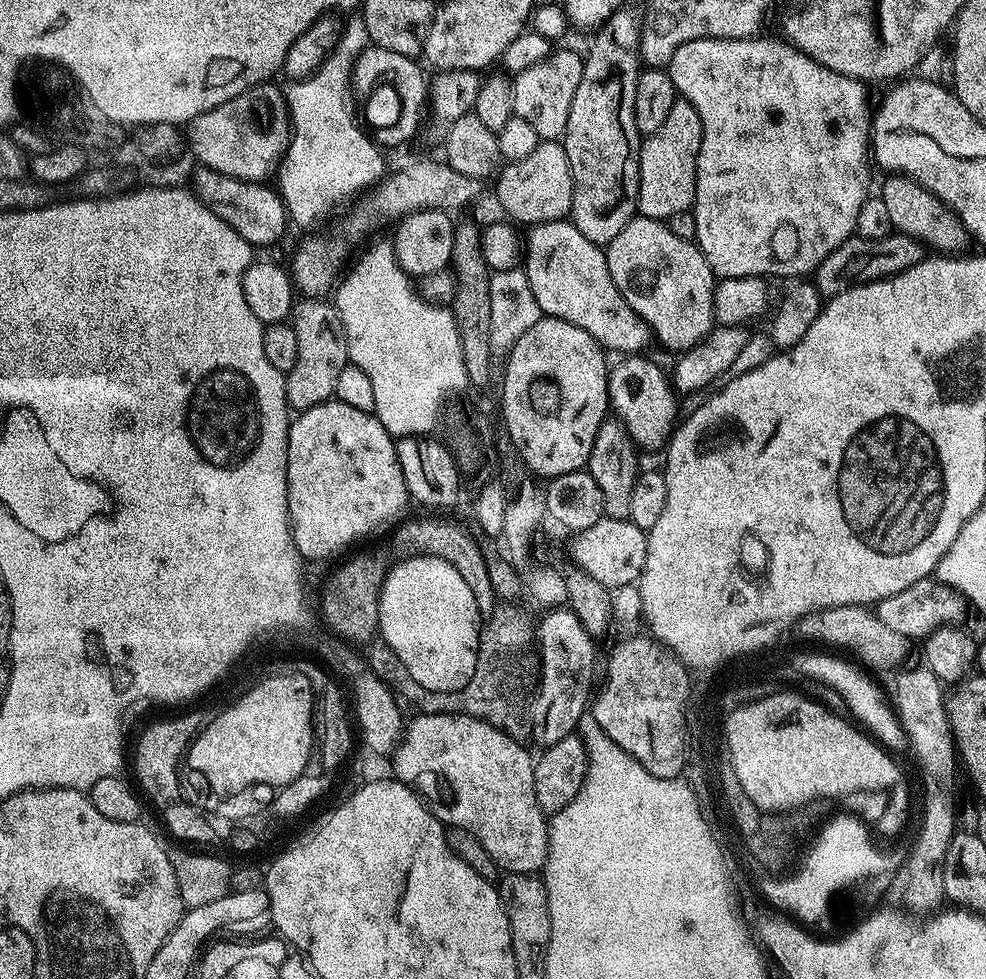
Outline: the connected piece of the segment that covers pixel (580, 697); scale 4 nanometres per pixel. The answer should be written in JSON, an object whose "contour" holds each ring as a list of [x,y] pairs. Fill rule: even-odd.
{"contour":[[[567,607],[549,611],[544,621],[538,624],[538,651],[542,663],[547,664],[544,672],[543,692],[540,693],[539,703],[534,711],[532,740],[540,743],[541,749],[554,746],[554,742],[562,742],[562,738],[573,735],[579,729],[580,719],[586,714],[590,704],[588,691],[592,688],[592,667],[596,664],[596,648],[594,637],[580,624],[580,619]]]}

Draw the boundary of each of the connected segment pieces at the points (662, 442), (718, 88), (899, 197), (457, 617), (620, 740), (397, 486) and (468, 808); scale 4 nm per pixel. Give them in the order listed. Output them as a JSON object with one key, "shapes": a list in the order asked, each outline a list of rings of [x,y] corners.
{"shapes":[[[[630,354],[619,360],[621,361],[616,364],[614,362],[609,369],[609,407],[637,449],[661,451],[671,439],[678,422],[677,393],[667,373],[652,364],[649,357]]],[[[765,34],[757,35],[755,38],[746,40],[695,40],[694,42],[686,42],[682,46],[678,46],[678,50],[674,50],[674,54],[668,59],[666,70],[670,74],[670,78],[674,82],[677,93],[683,99],[690,102],[690,106],[694,106],[694,110],[698,110],[698,114],[702,118],[702,146],[700,153],[696,159],[696,202],[694,205],[694,215],[696,217],[696,238],[695,245],[706,258],[706,262],[710,266],[713,276],[729,280],[730,278],[746,278],[747,276],[759,276],[768,278],[772,276],[792,276],[788,278],[804,278],[809,274],[815,273],[816,267],[831,254],[842,241],[847,240],[849,236],[856,232],[856,223],[858,222],[858,210],[862,206],[862,202],[867,200],[870,195],[868,189],[868,164],[870,165],[870,137],[872,135],[872,118],[874,115],[873,105],[868,105],[868,92],[865,81],[855,80],[846,74],[838,74],[834,70],[830,70],[826,66],[822,66],[818,62],[814,62],[814,58],[810,58],[806,53],[800,52],[787,39],[771,40]]],[[[892,174],[887,178],[889,180],[878,188],[878,194],[882,202],[886,202],[886,214],[890,214],[892,227],[899,235],[914,238],[936,254],[960,254],[965,251],[964,223],[940,197],[903,174]]],[[[409,556],[392,566],[380,587],[380,631],[384,643],[394,650],[403,671],[412,671],[416,680],[428,680],[430,688],[448,688],[460,666],[472,656],[472,636],[480,636],[482,615],[473,591],[449,562],[433,556]]],[[[623,639],[608,660],[608,678],[592,704],[593,720],[622,750],[650,774],[670,776],[682,760],[682,704],[686,698],[684,672],[660,648]]],[[[335,398],[313,408],[303,409],[300,416],[288,425],[288,517],[287,523],[292,526],[292,547],[297,548],[300,554],[307,557],[335,557],[336,552],[351,546],[355,540],[371,534],[375,528],[388,524],[407,504],[410,504],[406,478],[402,478],[402,466],[398,466],[396,453],[396,440],[382,426],[382,422],[371,412],[354,410],[354,406],[346,406],[341,400]]],[[[426,712],[407,721],[390,759],[396,767],[395,779],[419,794],[429,810],[448,828],[470,830],[486,854],[494,858],[497,869],[509,872],[539,873],[548,860],[548,826],[546,813],[538,806],[534,794],[534,756],[521,741],[465,712]]]]}

